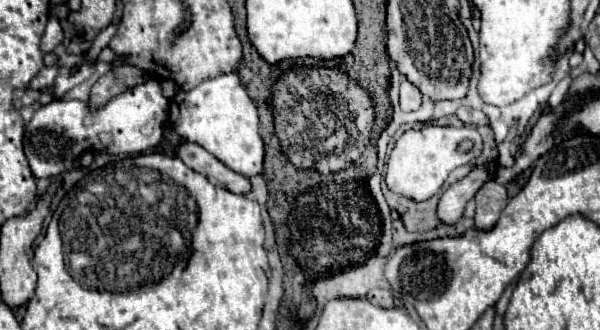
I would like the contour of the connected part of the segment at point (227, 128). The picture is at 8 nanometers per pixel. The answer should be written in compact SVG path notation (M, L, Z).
M237 73L207 79L193 91L181 93L179 99L179 117L173 129L181 137L201 145L229 169L245 177L253 177L263 171L263 141L259 135L257 107L243 89Z

